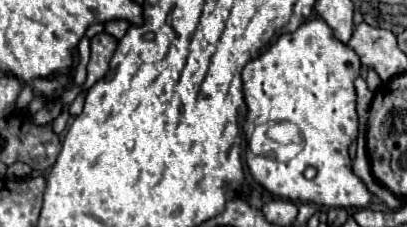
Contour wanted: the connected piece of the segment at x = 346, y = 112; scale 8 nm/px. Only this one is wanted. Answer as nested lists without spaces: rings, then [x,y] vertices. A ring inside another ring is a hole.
[[[311,19],[311,21],[303,23],[295,33],[287,33],[287,35],[279,37],[277,43],[273,43],[265,53],[261,53],[259,57],[251,59],[251,61],[245,65],[245,69],[243,69],[243,93],[245,93],[245,103],[247,103],[247,121],[245,121],[245,127],[243,127],[243,129],[245,129],[248,140],[248,153],[245,158],[245,163],[257,183],[261,183],[269,193],[273,193],[273,195],[277,195],[277,197],[283,197],[283,199],[291,199],[291,201],[307,201],[307,203],[317,203],[317,205],[325,205],[325,207],[359,207],[359,209],[371,205],[373,193],[369,193],[367,185],[363,185],[363,181],[351,171],[351,159],[349,159],[349,153],[347,153],[351,141],[357,139],[357,111],[355,111],[355,87],[353,87],[353,81],[359,77],[359,73],[361,73],[361,61],[359,61],[357,53],[355,53],[349,45],[341,43],[341,41],[333,35],[333,29],[331,29],[323,19]],[[261,123],[273,123],[267,130],[267,137],[273,139],[273,141],[277,141],[277,143],[281,143],[281,145],[301,143],[301,139],[303,139],[303,151],[301,151],[297,157],[293,157],[291,161],[287,161],[287,163],[277,163],[277,161],[271,159],[271,157],[259,157],[259,155],[255,155],[255,153],[249,149],[249,141],[251,141],[251,137],[253,137],[253,129],[255,129],[257,125],[261,125]],[[309,165],[317,169],[317,177],[311,179],[311,181],[303,177],[303,171],[305,171],[305,167],[309,167]]]

